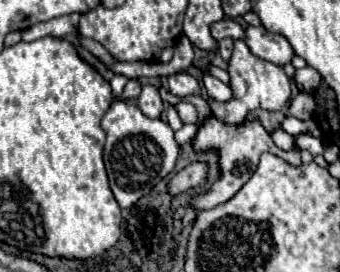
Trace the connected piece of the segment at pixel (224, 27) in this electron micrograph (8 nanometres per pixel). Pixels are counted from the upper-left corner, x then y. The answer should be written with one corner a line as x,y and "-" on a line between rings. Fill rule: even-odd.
224,18
224,20
218,20
218,22
210,24
210,34
216,42
220,42
222,38
228,38
228,36
232,36
234,40
242,40
244,38
244,28
238,22
234,22
230,18

